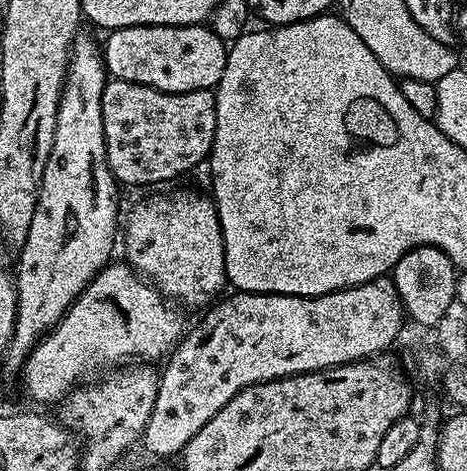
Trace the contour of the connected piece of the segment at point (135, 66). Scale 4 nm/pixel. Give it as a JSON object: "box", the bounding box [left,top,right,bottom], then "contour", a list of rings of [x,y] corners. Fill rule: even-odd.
{"box":[101,25,228,93],"contour":[[[133,25],[116,27],[101,47],[103,66],[111,79],[129,81],[165,93],[210,91],[225,73],[228,44],[207,25]]]}

